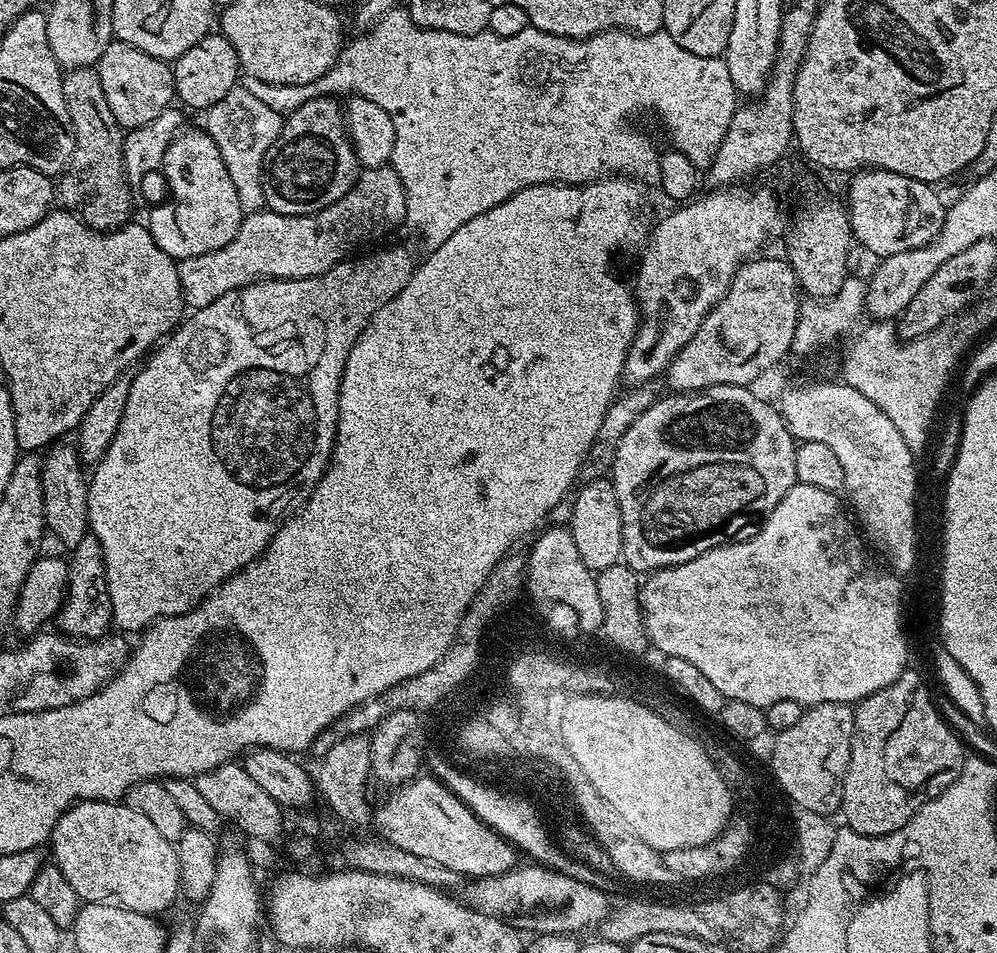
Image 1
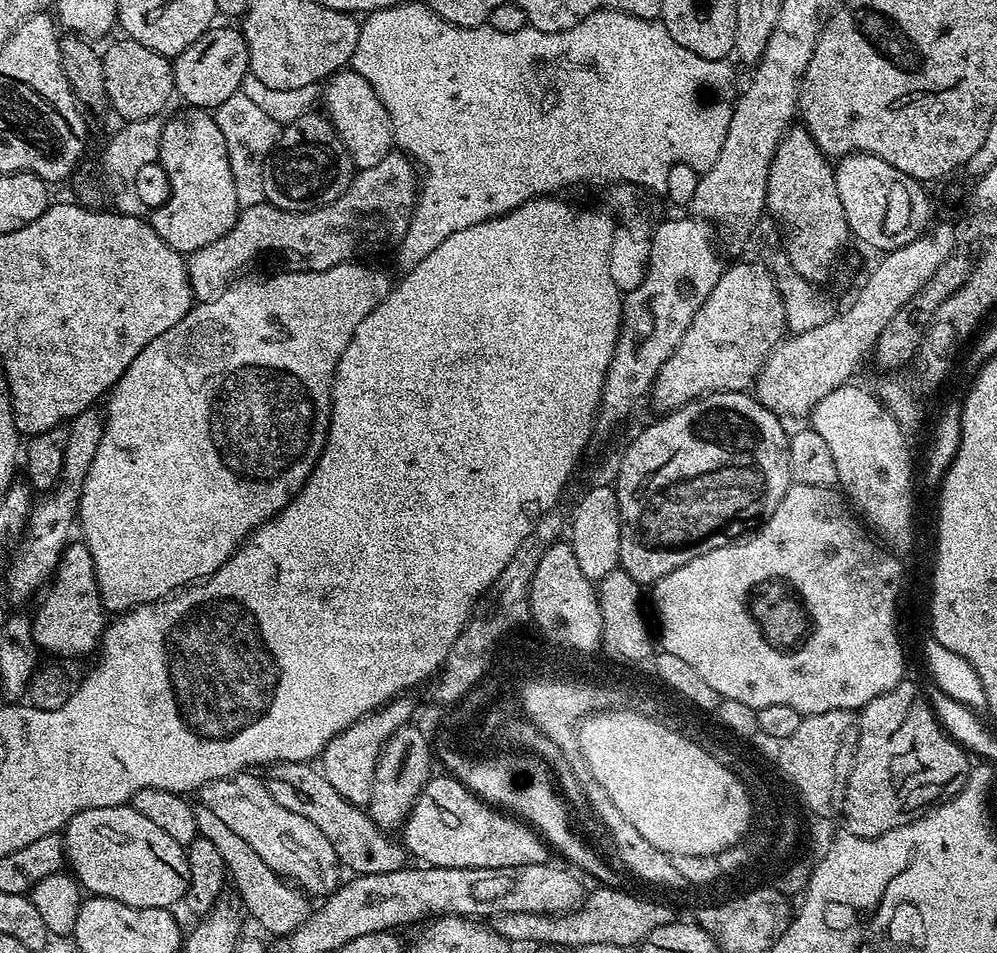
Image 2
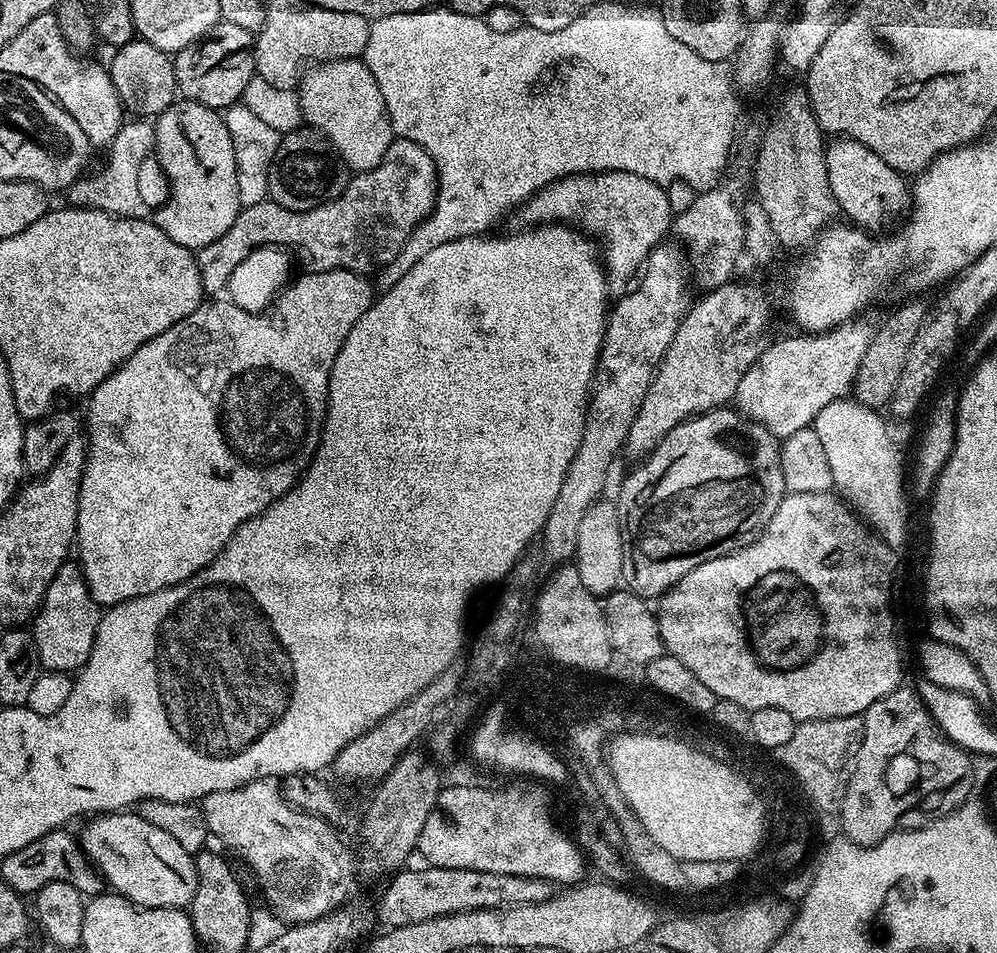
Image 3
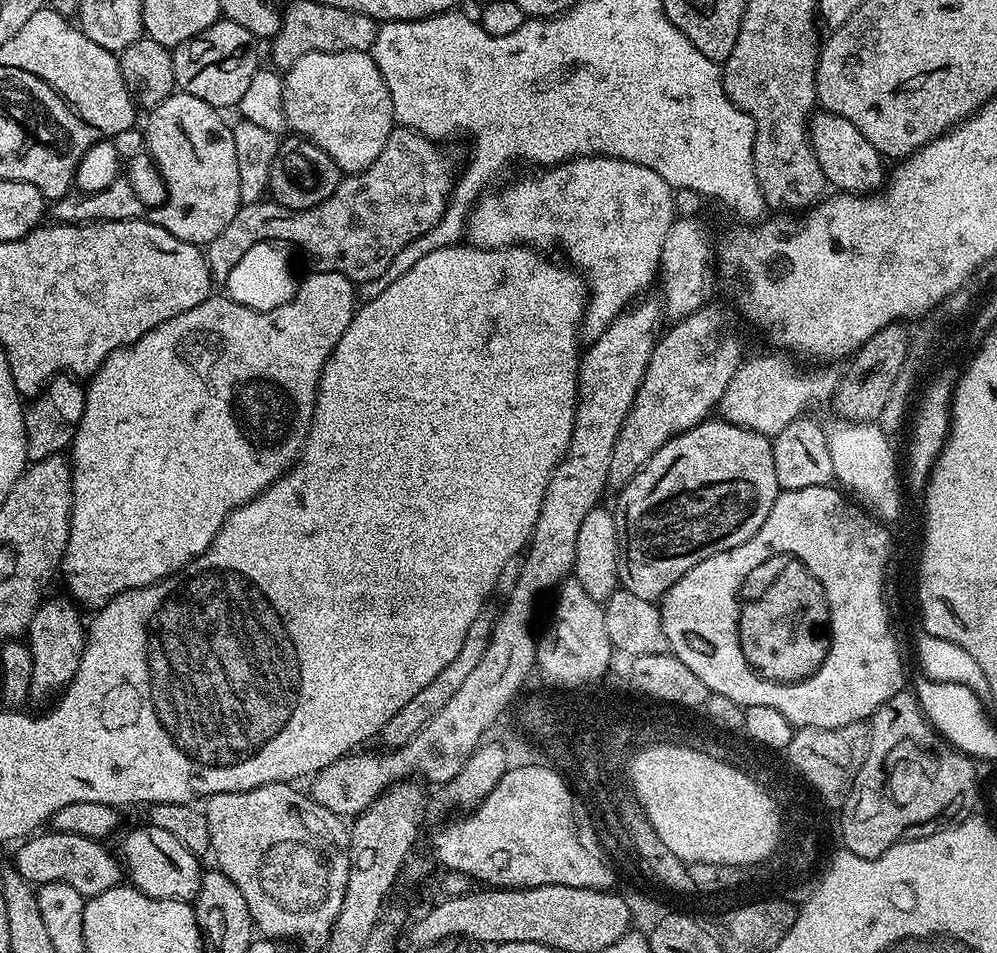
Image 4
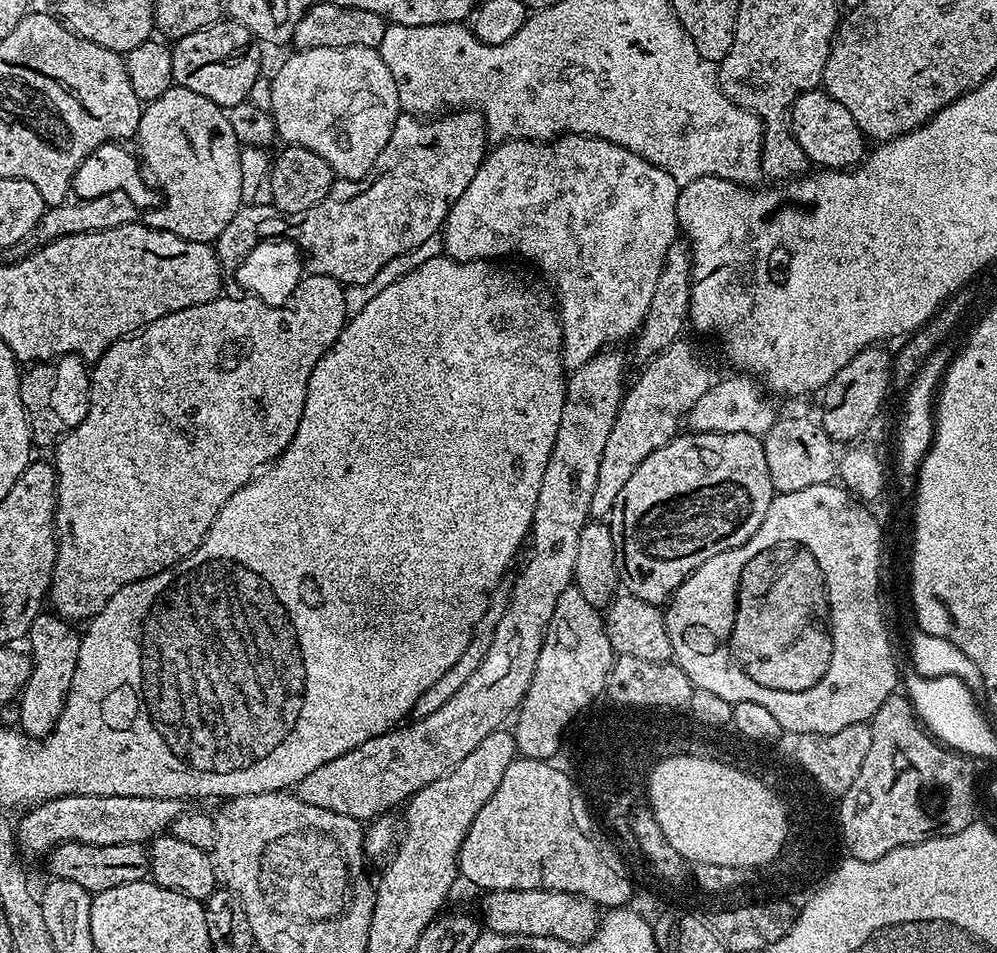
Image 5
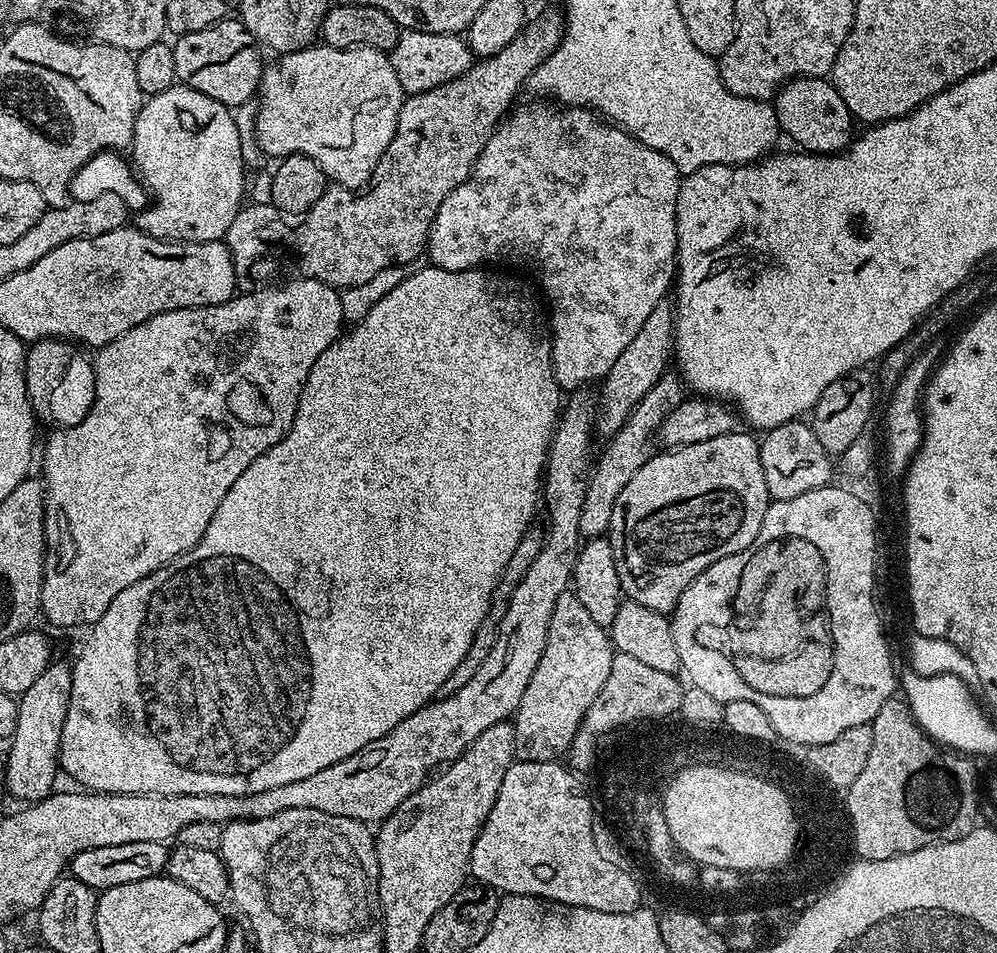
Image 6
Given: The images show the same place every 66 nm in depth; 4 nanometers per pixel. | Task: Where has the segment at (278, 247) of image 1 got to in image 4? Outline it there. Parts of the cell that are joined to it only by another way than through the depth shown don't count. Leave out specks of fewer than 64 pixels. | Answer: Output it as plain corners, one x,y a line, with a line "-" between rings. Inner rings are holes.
393,127
382,154
365,172
348,174
334,194
304,212
290,212
275,202
241,204
230,226
207,245
213,281
224,282
240,255
260,240
287,242
304,251
322,272
340,272
353,282
378,278
402,246
424,236
448,209
454,171
437,141
411,128

